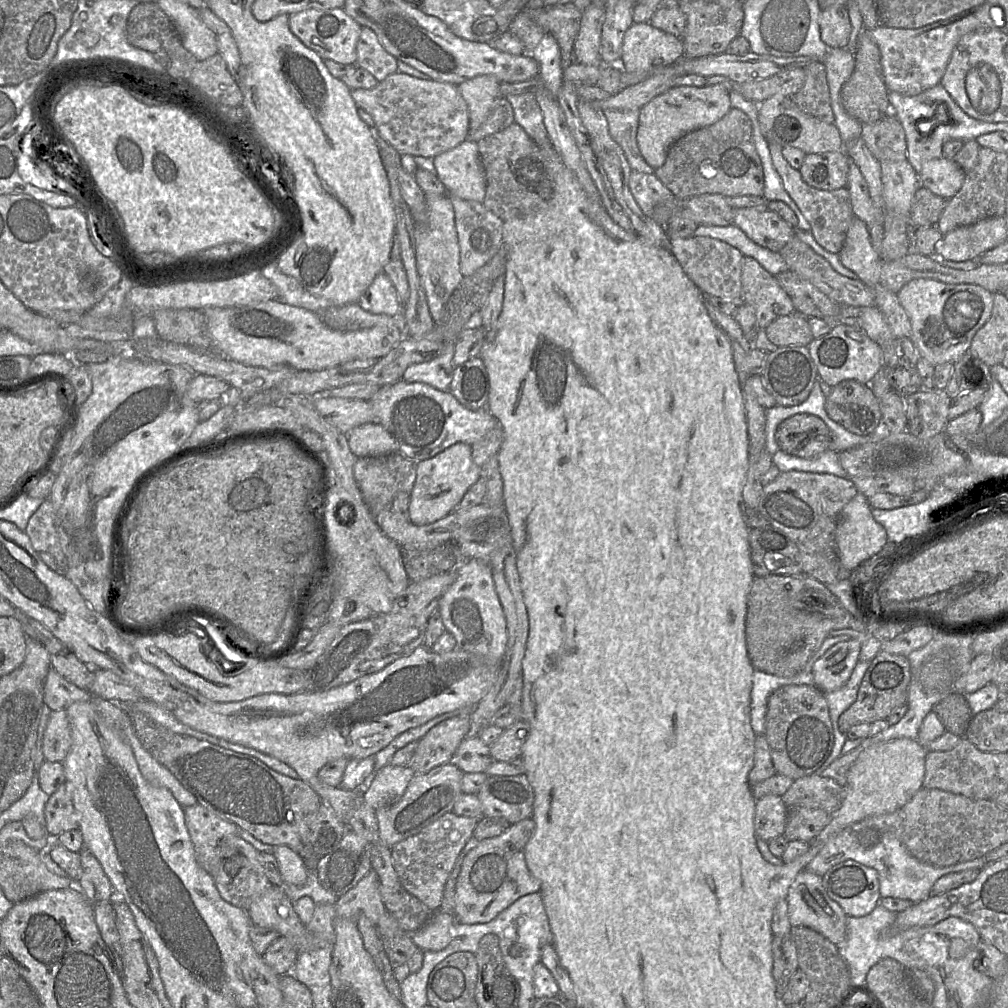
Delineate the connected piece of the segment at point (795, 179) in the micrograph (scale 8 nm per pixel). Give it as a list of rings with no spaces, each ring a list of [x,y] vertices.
[[[767,142],[774,168],[781,178],[783,187],[809,222],[816,242],[828,252],[838,254],[843,247],[849,225],[855,217],[848,189],[845,187],[826,191],[809,186],[802,179],[799,170],[792,168],[784,159],[782,146],[775,142]]]

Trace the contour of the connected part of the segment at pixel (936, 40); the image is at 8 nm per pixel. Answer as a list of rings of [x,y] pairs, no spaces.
[[[985,2],[945,20],[917,29],[892,28],[878,25],[870,30],[880,51],[882,75],[888,91],[915,96],[940,83],[954,48],[960,39],[976,30],[1004,31],[1005,15],[996,4]]]

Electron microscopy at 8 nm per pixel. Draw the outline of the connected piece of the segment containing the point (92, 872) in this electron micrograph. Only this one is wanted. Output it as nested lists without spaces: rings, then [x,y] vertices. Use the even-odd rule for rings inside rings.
[[[85,848],[79,853],[82,875],[79,883],[82,894],[93,906],[101,901],[110,901],[113,886],[99,861]]]

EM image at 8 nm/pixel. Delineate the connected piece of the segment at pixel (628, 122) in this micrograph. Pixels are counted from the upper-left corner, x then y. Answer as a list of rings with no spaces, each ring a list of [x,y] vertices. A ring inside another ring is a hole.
[[[606,109],[603,114],[608,121],[611,137],[622,148],[632,171],[655,175],[655,169],[646,163],[637,143],[640,110]]]

